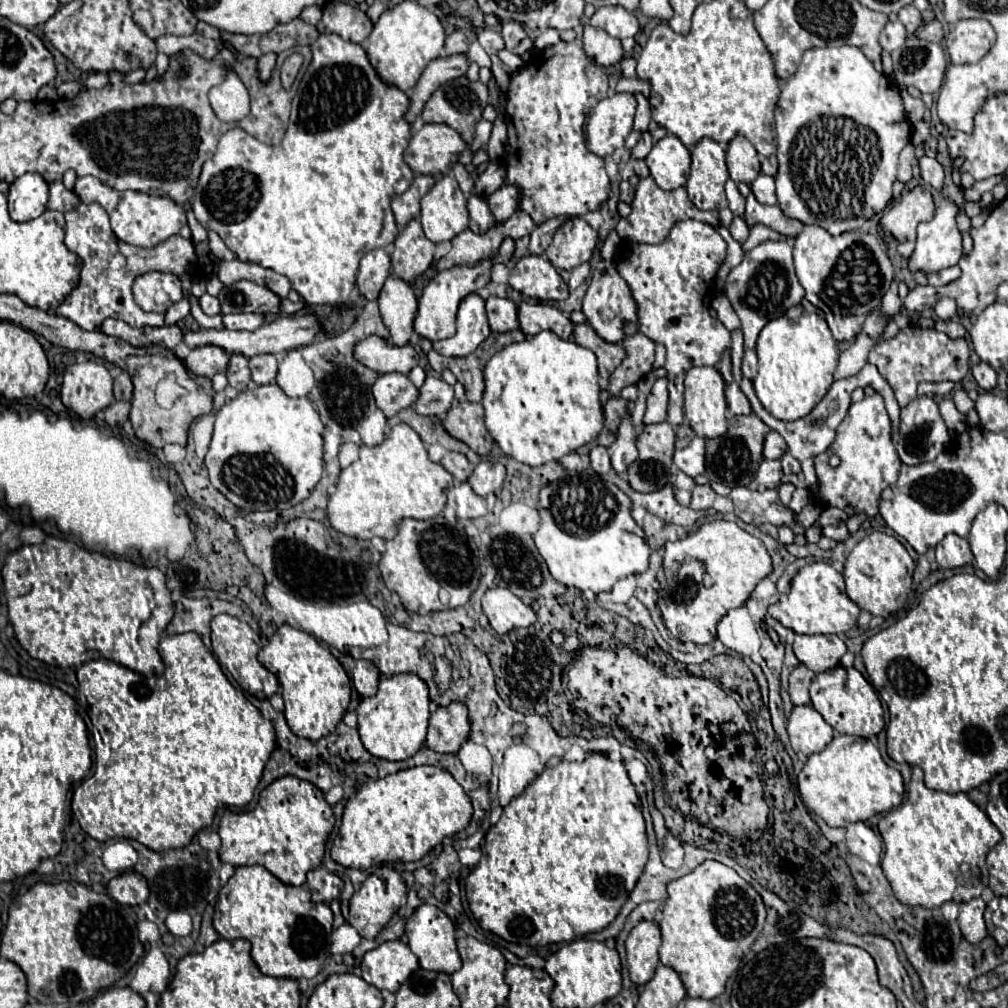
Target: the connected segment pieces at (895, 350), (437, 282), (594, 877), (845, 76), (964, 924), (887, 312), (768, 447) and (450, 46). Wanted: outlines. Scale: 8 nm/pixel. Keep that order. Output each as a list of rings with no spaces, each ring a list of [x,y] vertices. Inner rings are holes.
[[[910,324],[900,330],[892,340],[880,342],[868,354],[868,362],[880,370],[880,376],[892,386],[898,404],[904,408],[912,398],[916,398],[918,382],[940,382],[952,380],[960,382],[970,370],[970,348],[964,338],[948,338],[944,332],[934,328],[922,328],[918,324]]]
[[[504,240],[498,256],[494,260],[484,260],[478,266],[468,266],[468,268],[450,268],[450,270],[442,270],[438,272],[422,290],[420,298],[418,298],[418,312],[414,318],[414,332],[422,338],[428,338],[432,342],[436,340],[444,340],[450,338],[456,332],[456,312],[458,312],[458,304],[464,296],[468,296],[470,292],[476,292],[478,288],[486,286],[490,282],[490,268],[496,262],[508,262],[512,260],[512,252],[514,252],[514,240]]]
[[[590,756],[584,762],[566,762],[560,760],[558,764],[546,768],[526,790],[524,794],[516,796],[502,812],[500,820],[496,822],[496,826],[491,828],[486,834],[486,842],[482,846],[482,858],[476,864],[476,868],[470,872],[470,876],[466,878],[466,898],[468,898],[468,906],[474,914],[474,918],[478,920],[478,924],[504,938],[506,942],[516,942],[516,944],[526,944],[526,946],[544,946],[544,944],[552,944],[552,942],[570,942],[576,938],[582,938],[590,932],[600,932],[602,928],[606,928],[616,914],[622,908],[622,890],[624,890],[624,900],[630,896],[638,876],[642,874],[642,868],[648,860],[648,846],[646,846],[646,828],[644,828],[644,818],[640,812],[640,800],[638,794],[634,790],[634,784],[630,782],[626,768],[622,762],[612,762],[606,756]]]
[[[826,46],[808,48],[796,74],[784,80],[780,88],[782,94],[774,110],[778,142],[776,156],[780,164],[776,174],[778,206],[788,218],[796,218],[802,224],[816,224],[834,236],[860,228],[868,218],[882,212],[892,200],[898,154],[908,144],[908,118],[898,94],[898,86],[874,68],[860,48]],[[818,156],[824,156],[826,172],[818,174],[814,182],[810,174],[804,174],[804,170],[800,172],[800,168],[818,166]]]
[[[974,898],[970,902],[960,904],[958,924],[964,938],[972,944],[978,944],[988,934],[984,924],[984,908],[986,908],[986,902],[982,898]]]
[[[892,282],[890,290],[884,294],[884,298],[882,298],[882,302],[880,302],[880,310],[878,310],[878,312],[880,312],[880,316],[890,318],[890,316],[898,314],[900,308],[902,308],[902,300],[900,300],[900,296],[898,296],[898,286],[896,286],[896,282]]]
[[[768,432],[764,438],[764,458],[780,458],[788,450],[784,438],[778,432]]]
[[[462,30],[452,32],[452,34],[446,38],[444,54],[446,54],[446,56],[452,56],[452,54],[466,54],[466,52],[468,52],[468,40],[466,40],[464,32],[462,32]]]

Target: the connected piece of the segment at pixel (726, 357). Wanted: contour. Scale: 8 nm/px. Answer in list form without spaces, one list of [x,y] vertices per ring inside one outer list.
[[[724,352],[724,354],[722,354],[722,360],[716,364],[716,368],[718,368],[720,374],[724,376],[724,380],[730,384],[730,382],[732,382],[732,372],[730,372],[730,368],[732,368],[732,364],[730,364],[730,352]]]

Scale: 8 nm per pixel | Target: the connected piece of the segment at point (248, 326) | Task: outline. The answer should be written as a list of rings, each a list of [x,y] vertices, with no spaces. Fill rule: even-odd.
[[[226,314],[222,318],[226,330],[256,330],[264,324],[262,314]]]

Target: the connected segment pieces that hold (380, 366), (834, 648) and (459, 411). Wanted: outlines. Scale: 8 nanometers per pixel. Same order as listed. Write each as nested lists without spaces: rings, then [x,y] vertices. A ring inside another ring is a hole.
[[[376,334],[362,338],[354,346],[354,358],[360,364],[368,366],[370,370],[376,370],[378,374],[386,372],[408,374],[418,364],[418,354],[410,344],[396,346]]]
[[[818,634],[818,636],[800,636],[794,638],[794,654],[814,672],[824,672],[840,664],[840,658],[846,654],[846,644],[836,634]]]
[[[454,402],[452,408],[448,410],[446,418],[442,420],[442,426],[446,432],[468,444],[476,454],[486,456],[492,448],[492,438],[484,426],[484,408],[482,404],[474,402]]]

